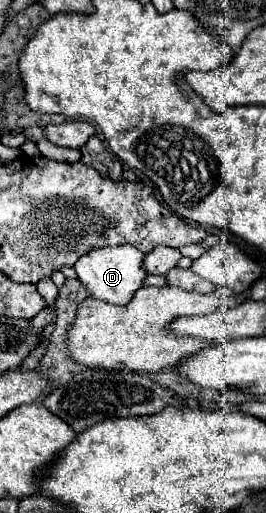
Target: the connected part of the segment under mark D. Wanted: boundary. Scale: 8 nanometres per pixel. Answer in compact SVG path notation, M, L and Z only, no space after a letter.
M128 244L96 248L78 260L74 270L78 274L78 280L84 282L84 286L88 286L88 292L92 298L98 298L110 304L120 304L120 306L132 300L132 296L136 294L138 288L144 286L144 280L148 276L144 270L144 254L138 248Z

